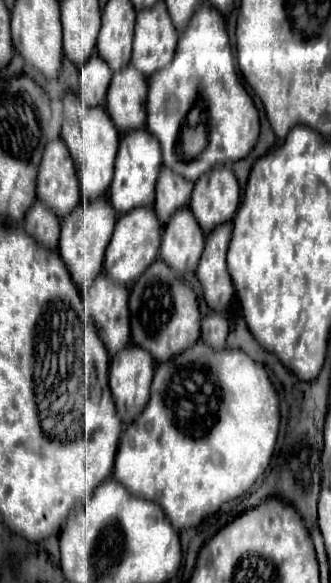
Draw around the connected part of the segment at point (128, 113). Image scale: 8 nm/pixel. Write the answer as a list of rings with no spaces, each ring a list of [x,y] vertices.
[[[132,63],[112,75],[106,95],[106,109],[120,133],[128,131],[128,127],[144,127],[146,95],[148,81],[136,67],[132,67]]]

